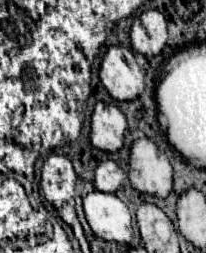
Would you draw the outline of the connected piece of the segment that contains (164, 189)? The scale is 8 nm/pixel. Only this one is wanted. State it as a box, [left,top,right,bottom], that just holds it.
[129,137,173,197]

